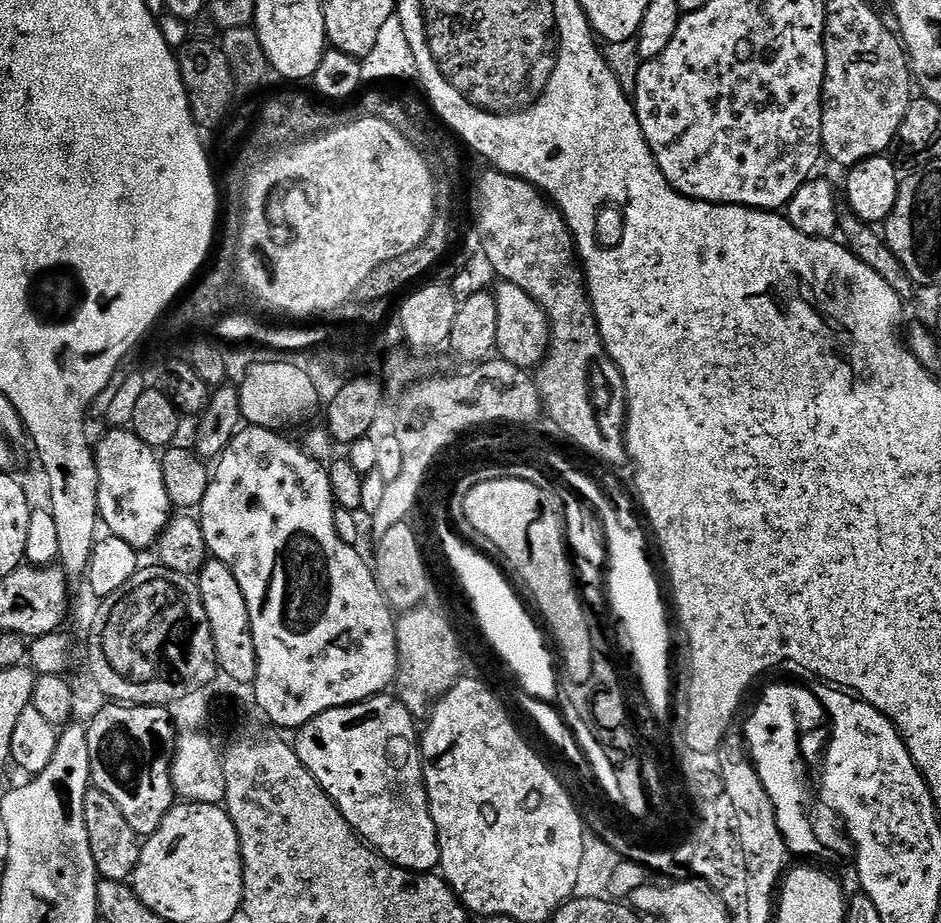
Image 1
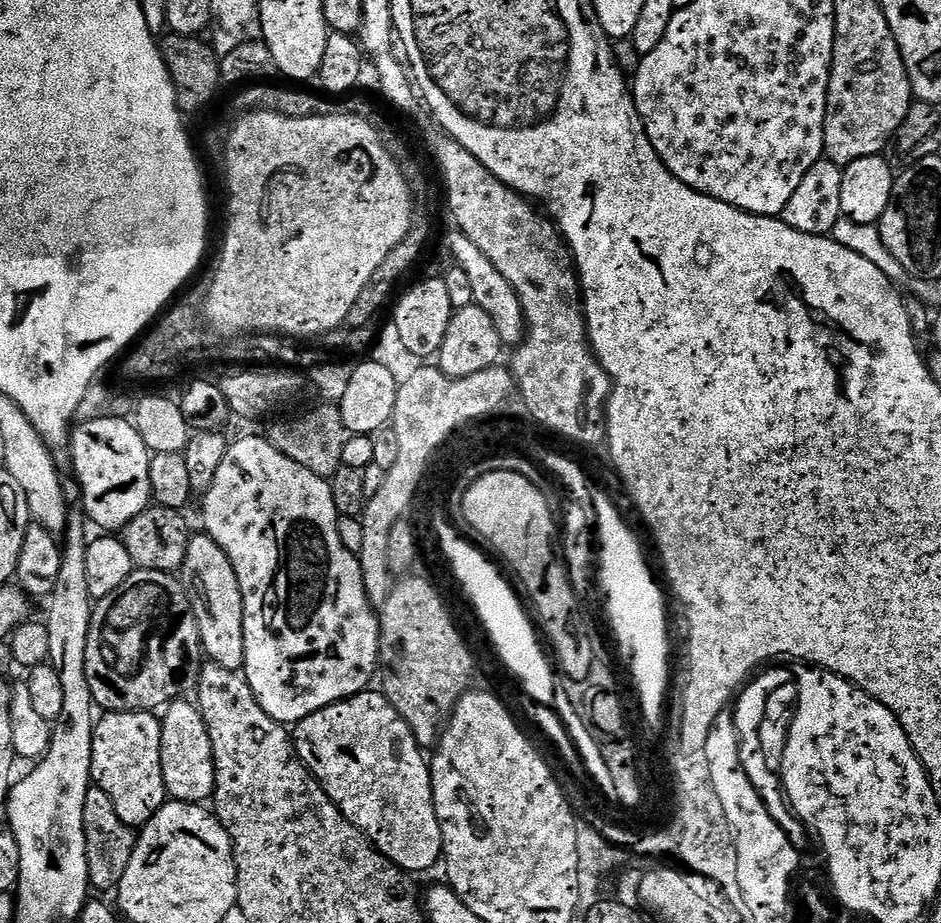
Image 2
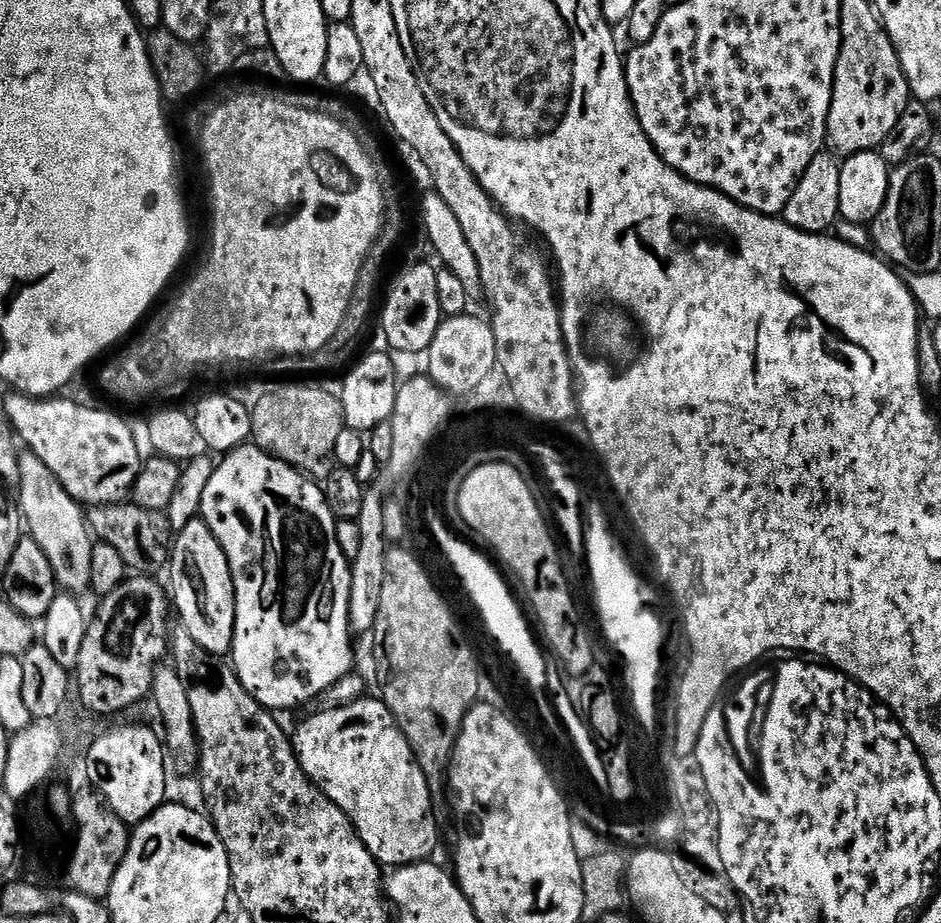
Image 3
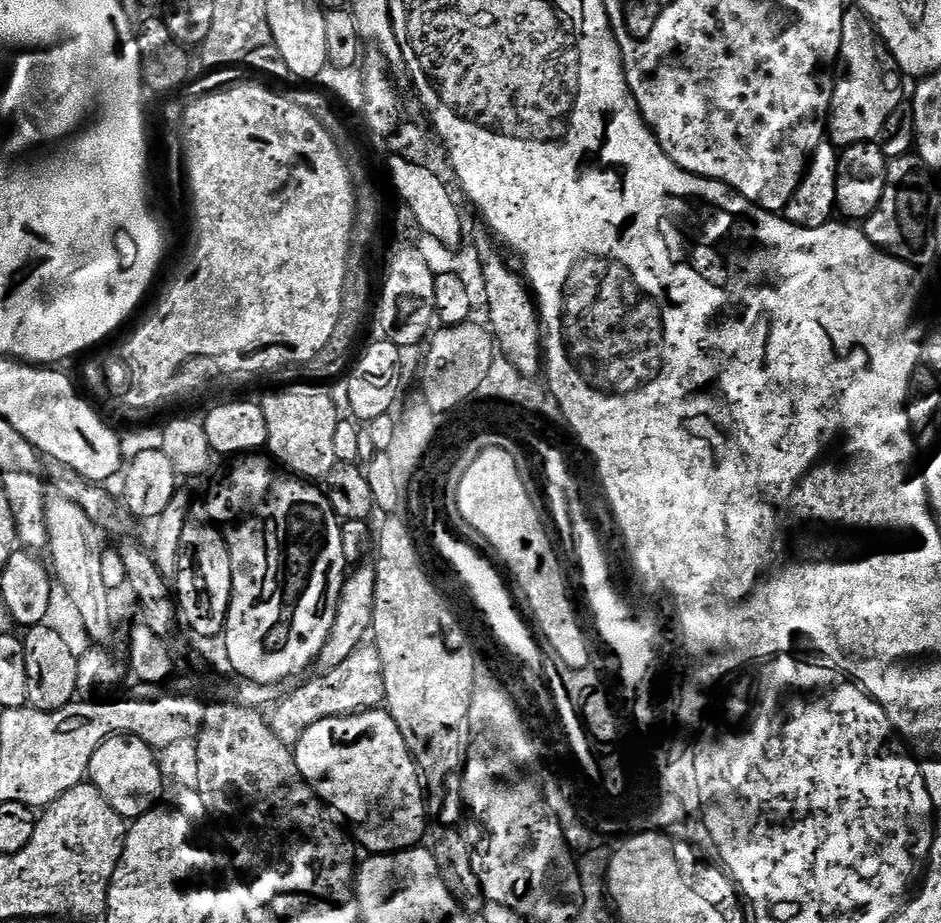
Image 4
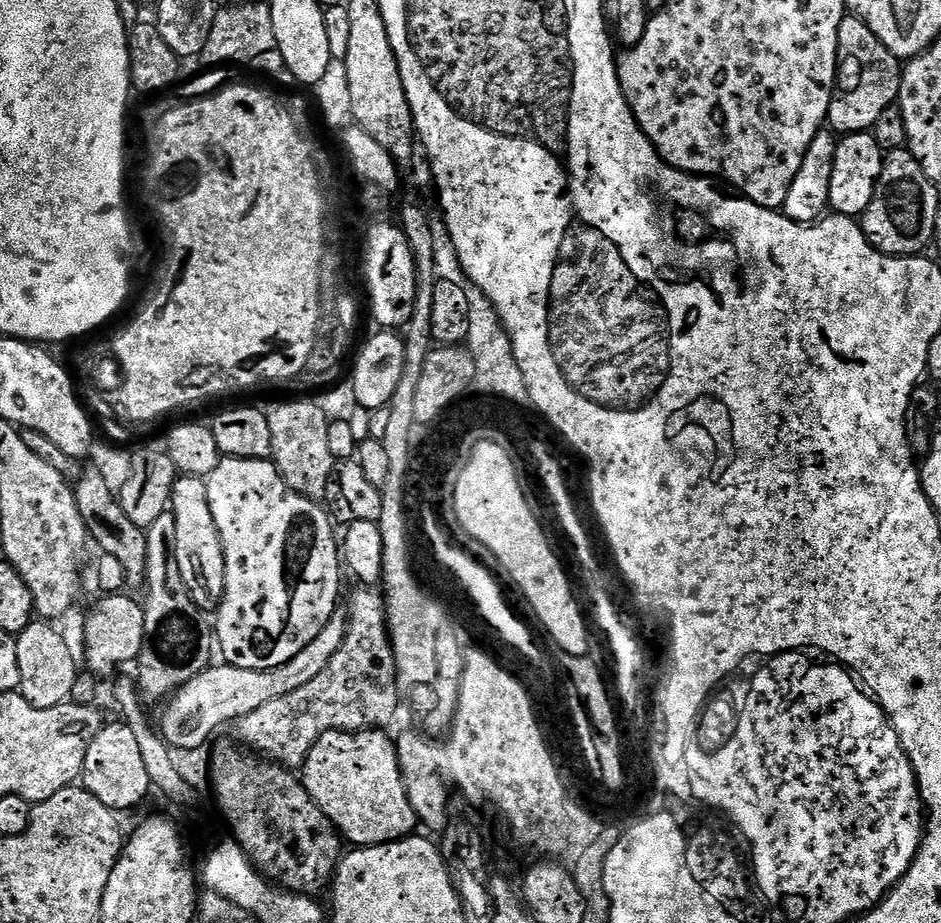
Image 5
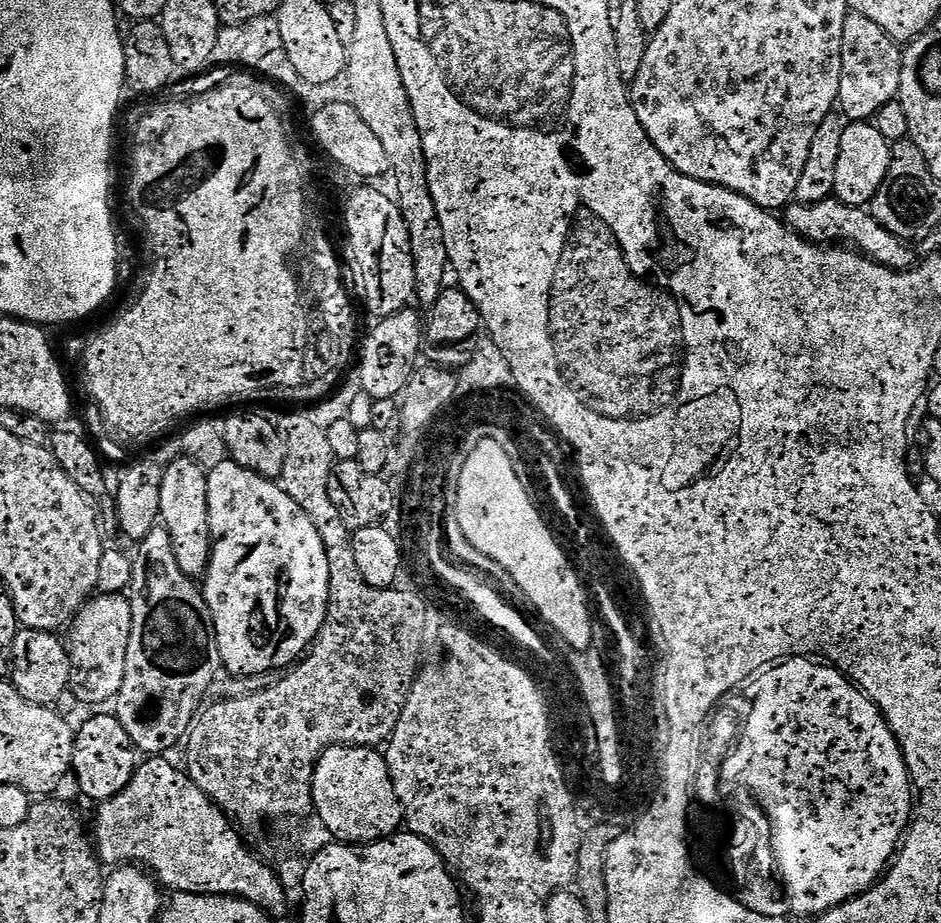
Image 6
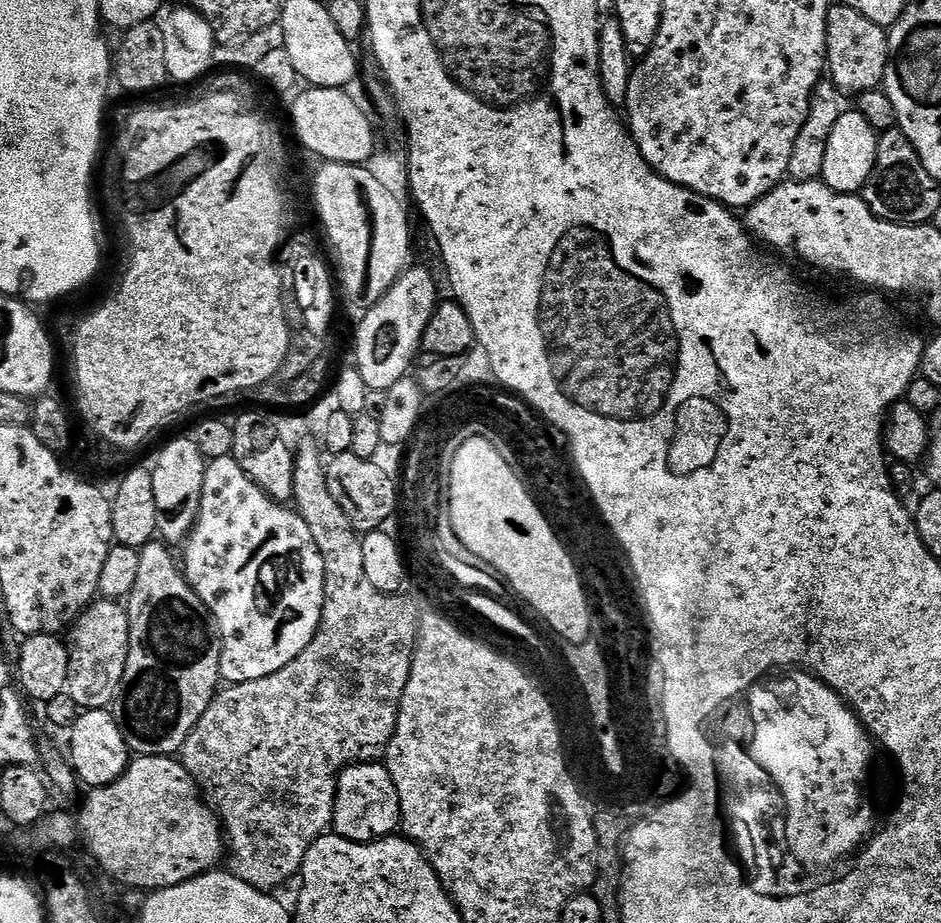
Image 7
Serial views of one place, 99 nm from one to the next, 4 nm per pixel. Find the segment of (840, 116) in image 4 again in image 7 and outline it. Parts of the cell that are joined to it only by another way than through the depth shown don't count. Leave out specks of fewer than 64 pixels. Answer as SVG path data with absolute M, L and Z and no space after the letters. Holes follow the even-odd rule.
M837 3L828 9L828 55L826 72L831 83L835 84L837 93L875 92L884 83L884 75L888 69L888 32L870 18L866 18L858 10L847 8Z

